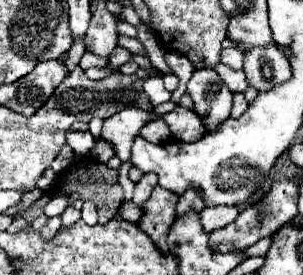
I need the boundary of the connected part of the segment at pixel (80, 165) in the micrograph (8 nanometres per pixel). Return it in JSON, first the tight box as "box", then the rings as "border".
{"box":[19,158,123,224],"border":[[[95,158],[75,160],[75,162],[73,162],[73,164],[59,176],[59,182],[55,184],[55,188],[43,192],[43,196],[41,196],[39,200],[35,200],[35,202],[33,202],[25,212],[21,212],[19,216],[25,218],[27,222],[33,222],[39,214],[43,214],[45,204],[47,204],[55,194],[67,194],[67,196],[69,196],[69,192],[77,192],[81,200],[91,200],[91,202],[97,206],[97,212],[99,212],[99,224],[105,224],[105,222],[109,222],[109,220],[113,218],[113,202],[115,202],[115,206],[117,206],[117,200],[123,198],[123,190],[121,190],[119,182],[117,182],[117,176],[119,176],[117,170],[109,168],[107,164],[97,162]]]}

